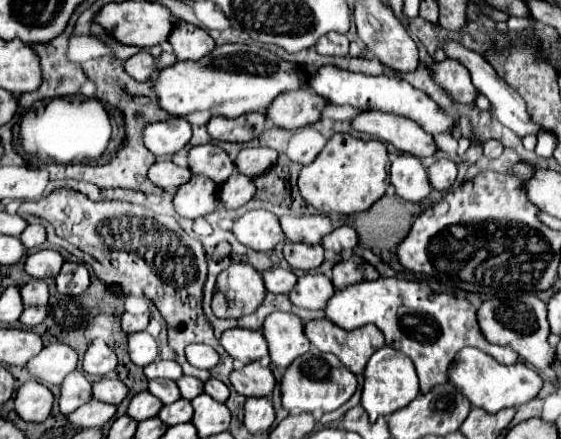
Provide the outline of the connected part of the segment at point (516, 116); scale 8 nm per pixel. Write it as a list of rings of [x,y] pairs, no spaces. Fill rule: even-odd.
[[[445,42],[443,50],[447,52],[449,58],[459,60],[459,62],[469,70],[469,74],[471,74],[471,78],[473,78],[473,86],[477,86],[477,90],[479,90],[481,94],[485,94],[485,96],[489,98],[489,102],[491,102],[489,114],[491,114],[493,118],[497,118],[503,126],[511,128],[511,130],[513,130],[515,134],[519,134],[521,138],[523,138],[525,134],[539,134],[539,132],[543,132],[537,124],[531,122],[531,118],[529,118],[529,114],[527,114],[527,108],[525,108],[525,102],[521,100],[521,96],[519,96],[505,80],[501,80],[501,78],[497,76],[497,72],[493,70],[493,66],[491,66],[481,54],[469,50],[469,48],[463,48],[463,46],[457,44],[457,42]]]

